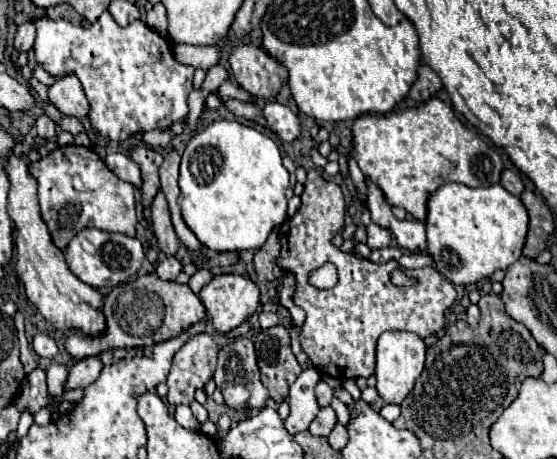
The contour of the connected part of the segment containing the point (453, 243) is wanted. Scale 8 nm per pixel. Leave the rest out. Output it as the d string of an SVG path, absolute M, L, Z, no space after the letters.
M445 184L429 198L427 212L427 252L435 268L453 284L475 284L495 270L507 270L521 256L529 230L529 216L521 198L495 184L491 188L469 188L465 184Z

